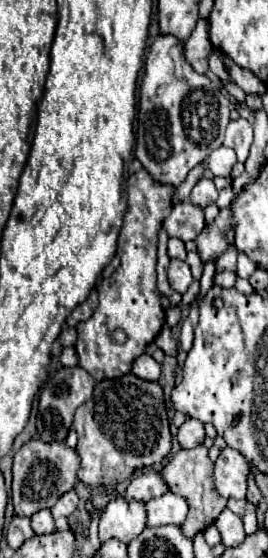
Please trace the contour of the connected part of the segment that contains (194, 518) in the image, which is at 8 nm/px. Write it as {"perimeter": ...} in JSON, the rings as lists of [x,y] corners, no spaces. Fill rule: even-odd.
{"perimeter":[[[197,445],[195,449],[181,449],[165,467],[163,467],[163,479],[167,481],[167,487],[171,493],[181,495],[189,501],[189,515],[185,519],[185,523],[181,525],[183,533],[187,537],[193,537],[197,531],[203,531],[205,527],[209,527],[211,523],[215,523],[215,519],[219,517],[219,513],[227,507],[227,499],[221,497],[213,485],[213,461],[207,455],[207,447],[205,445]]]}

